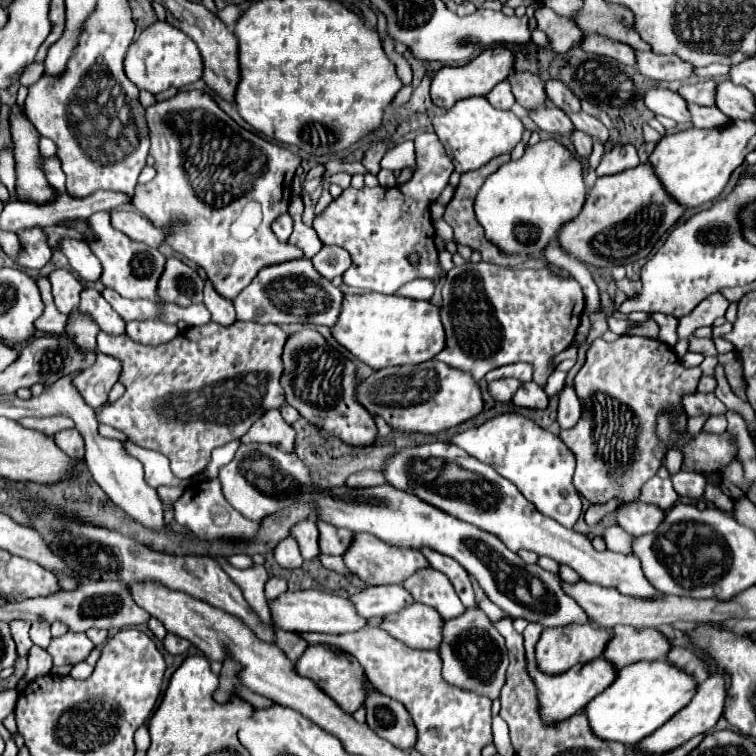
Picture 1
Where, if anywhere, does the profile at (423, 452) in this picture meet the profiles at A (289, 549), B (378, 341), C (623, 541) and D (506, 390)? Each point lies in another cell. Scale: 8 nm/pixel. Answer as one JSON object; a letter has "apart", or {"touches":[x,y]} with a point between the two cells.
{"A":"apart","B":"apart","C":{"touches":[620,551]},"D":"apart"}

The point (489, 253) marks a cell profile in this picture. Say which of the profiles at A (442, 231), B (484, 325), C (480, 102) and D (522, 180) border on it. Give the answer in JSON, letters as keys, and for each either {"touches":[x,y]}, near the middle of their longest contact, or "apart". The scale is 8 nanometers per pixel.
{"A":{"touches":[451,228]},"B":{"touches":[500,265]},"C":{"touches":[485,163]},"D":{"touches":[483,226]}}

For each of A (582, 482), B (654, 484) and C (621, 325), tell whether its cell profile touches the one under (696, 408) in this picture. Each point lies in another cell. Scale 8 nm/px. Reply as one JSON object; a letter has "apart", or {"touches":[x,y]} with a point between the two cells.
{"A":{"touches":[683,404]},"B":"apart","C":"apart"}

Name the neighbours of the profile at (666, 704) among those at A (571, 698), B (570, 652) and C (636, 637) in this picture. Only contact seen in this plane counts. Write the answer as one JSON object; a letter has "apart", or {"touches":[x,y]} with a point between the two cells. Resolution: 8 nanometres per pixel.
{"A":{"touches":[600,691]},"B":"apart","C":{"touches":[640,661]}}

